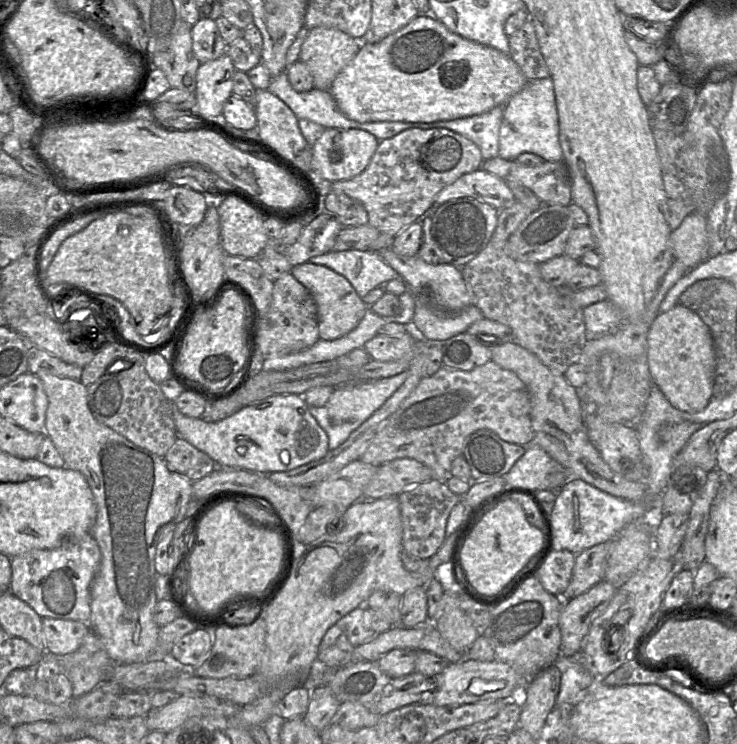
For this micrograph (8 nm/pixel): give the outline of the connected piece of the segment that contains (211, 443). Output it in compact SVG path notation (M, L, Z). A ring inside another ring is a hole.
M274 395L217 422L188 417L174 403L171 403L171 410L177 436L206 453L221 468L240 468L257 473L284 472L319 460L329 451L328 435L309 412L303 396ZM283 450L290 454L287 465L280 462Z

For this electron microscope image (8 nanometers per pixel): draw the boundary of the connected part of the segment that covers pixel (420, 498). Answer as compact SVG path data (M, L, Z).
M434 479L417 484L401 492L397 497L402 521L403 550L415 558L431 558L444 543L448 517L462 497L454 494L445 482Z

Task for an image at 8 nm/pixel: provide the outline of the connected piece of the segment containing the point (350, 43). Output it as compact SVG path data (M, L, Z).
M328 27L309 30L299 54L308 68L314 88L329 91L336 76L354 59L361 48L359 39Z

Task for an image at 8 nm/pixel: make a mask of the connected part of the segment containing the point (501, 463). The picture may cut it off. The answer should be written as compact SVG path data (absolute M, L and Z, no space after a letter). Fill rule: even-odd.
M478 430L466 439L462 456L470 466L472 482L488 481L508 473L525 451L525 446L505 442L490 430Z

